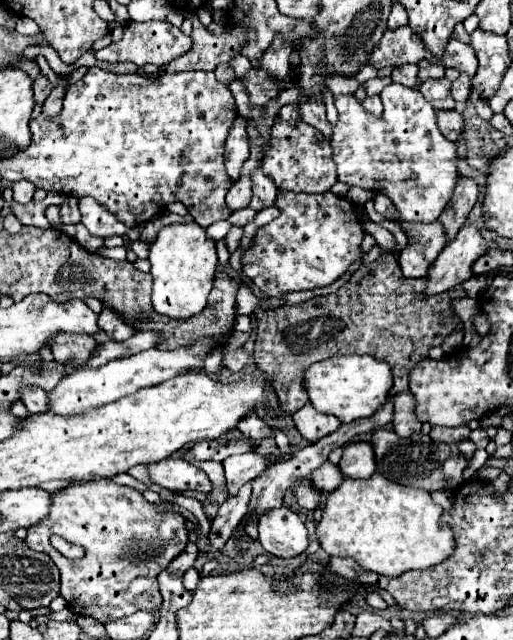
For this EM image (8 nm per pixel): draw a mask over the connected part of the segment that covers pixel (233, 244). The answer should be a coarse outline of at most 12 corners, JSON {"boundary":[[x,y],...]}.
{"boundary":[[231,227],[225,237],[229,253],[241,245],[243,229]]}

